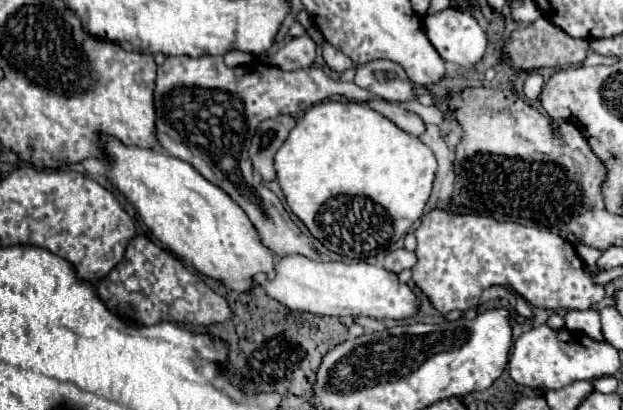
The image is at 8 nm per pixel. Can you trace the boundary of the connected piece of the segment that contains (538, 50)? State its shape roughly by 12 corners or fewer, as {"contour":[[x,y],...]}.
{"contour":[[546,18],[512,32],[518,70],[580,64],[590,50]]}

